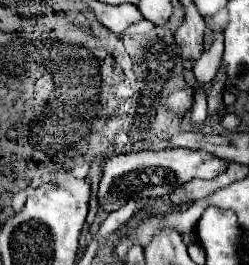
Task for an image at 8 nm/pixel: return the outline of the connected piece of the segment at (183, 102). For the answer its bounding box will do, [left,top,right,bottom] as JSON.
[166,88,192,114]

